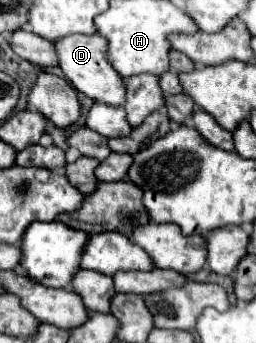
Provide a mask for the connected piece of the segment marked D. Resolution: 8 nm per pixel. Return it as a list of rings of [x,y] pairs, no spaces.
[[[66,35],[58,41],[54,41],[54,49],[58,55],[58,67],[62,69],[64,77],[86,97],[108,103],[108,105],[120,105],[124,103],[124,85],[122,77],[112,69],[112,65],[106,61],[106,39],[100,35]]]

